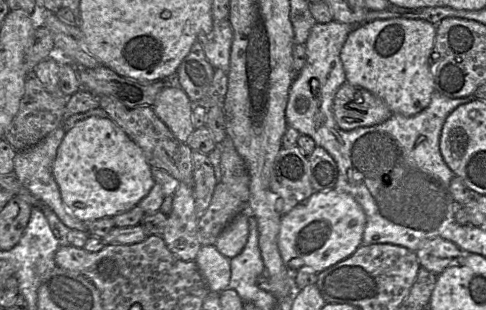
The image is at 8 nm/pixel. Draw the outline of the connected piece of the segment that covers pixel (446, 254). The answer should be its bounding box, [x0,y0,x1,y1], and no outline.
[415,237,468,275]

